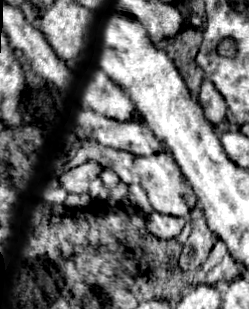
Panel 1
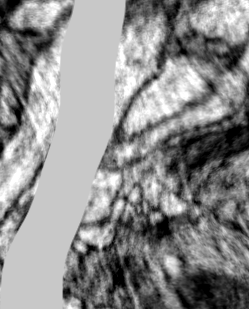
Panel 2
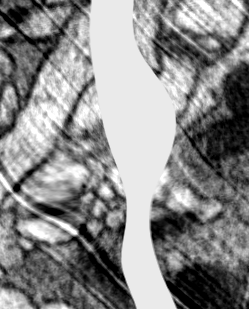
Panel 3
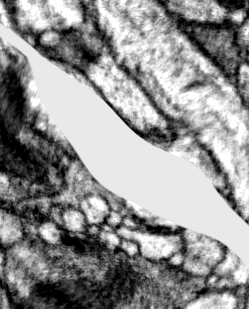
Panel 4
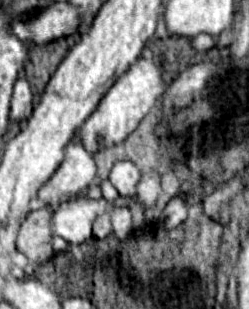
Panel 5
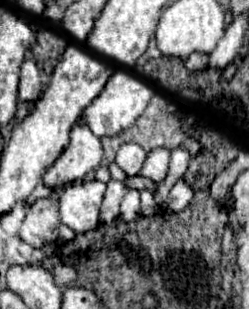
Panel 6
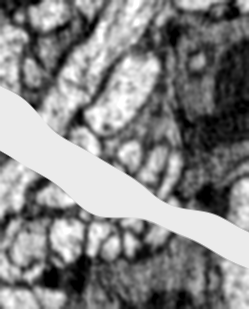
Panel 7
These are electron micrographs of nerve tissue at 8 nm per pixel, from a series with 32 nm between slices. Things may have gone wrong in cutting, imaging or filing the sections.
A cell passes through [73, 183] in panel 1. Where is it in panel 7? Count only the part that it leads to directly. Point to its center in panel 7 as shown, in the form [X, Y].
[131, 155]

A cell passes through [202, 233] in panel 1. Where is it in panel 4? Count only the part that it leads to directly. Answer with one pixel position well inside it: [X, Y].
[204, 251]

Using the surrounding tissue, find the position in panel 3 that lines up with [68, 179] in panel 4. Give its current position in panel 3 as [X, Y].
[188, 148]

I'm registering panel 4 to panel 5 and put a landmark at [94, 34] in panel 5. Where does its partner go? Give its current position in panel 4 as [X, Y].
[164, 23]

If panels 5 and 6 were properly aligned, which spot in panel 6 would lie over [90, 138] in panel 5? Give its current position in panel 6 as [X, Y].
[97, 121]

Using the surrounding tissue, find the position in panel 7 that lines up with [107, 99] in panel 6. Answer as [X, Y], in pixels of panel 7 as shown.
[105, 103]

